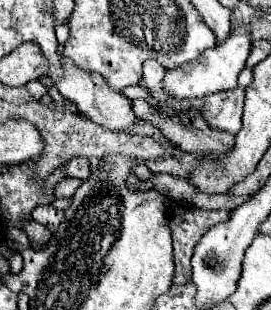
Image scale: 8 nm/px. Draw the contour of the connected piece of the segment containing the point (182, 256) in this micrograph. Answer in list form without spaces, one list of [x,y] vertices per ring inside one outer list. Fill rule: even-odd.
[[[190,207],[182,215],[170,215],[168,227],[174,239],[174,277],[172,283],[188,283],[190,281],[190,257],[194,253],[200,237],[214,225],[228,221],[230,211],[218,209],[200,209]]]

